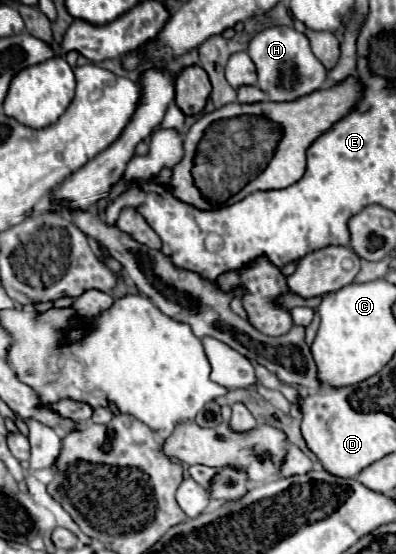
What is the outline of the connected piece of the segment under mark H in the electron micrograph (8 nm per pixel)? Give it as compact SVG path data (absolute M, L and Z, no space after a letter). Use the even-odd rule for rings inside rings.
M269 27L263 29L261 33L257 33L251 43L249 43L249 57L253 59L255 67L257 67L257 75L259 75L259 89L267 93L267 97L271 101L293 101L295 95L303 97L309 95L317 89L321 89L327 81L327 69L323 67L323 63L313 55L311 47L309 47L309 39L295 31L293 27ZM295 67L295 87L291 87L291 91L287 91L287 87L279 87L279 75L283 75L283 71L289 71Z

